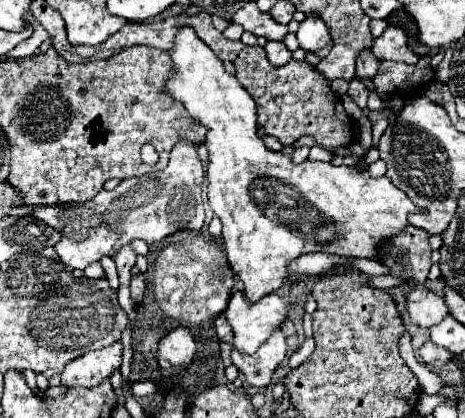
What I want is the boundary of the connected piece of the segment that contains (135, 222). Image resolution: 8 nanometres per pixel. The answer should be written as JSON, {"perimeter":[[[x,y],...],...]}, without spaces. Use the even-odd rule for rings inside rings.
{"perimeter":[[[178,142],[162,172],[124,180],[114,190],[100,190],[96,198],[82,204],[32,208],[32,218],[46,222],[62,234],[56,252],[66,266],[72,270],[86,270],[92,262],[98,262],[104,256],[112,258],[122,246],[128,246],[136,238],[154,244],[178,230],[200,230],[204,224],[204,176],[206,170],[198,158],[196,144]]]}

